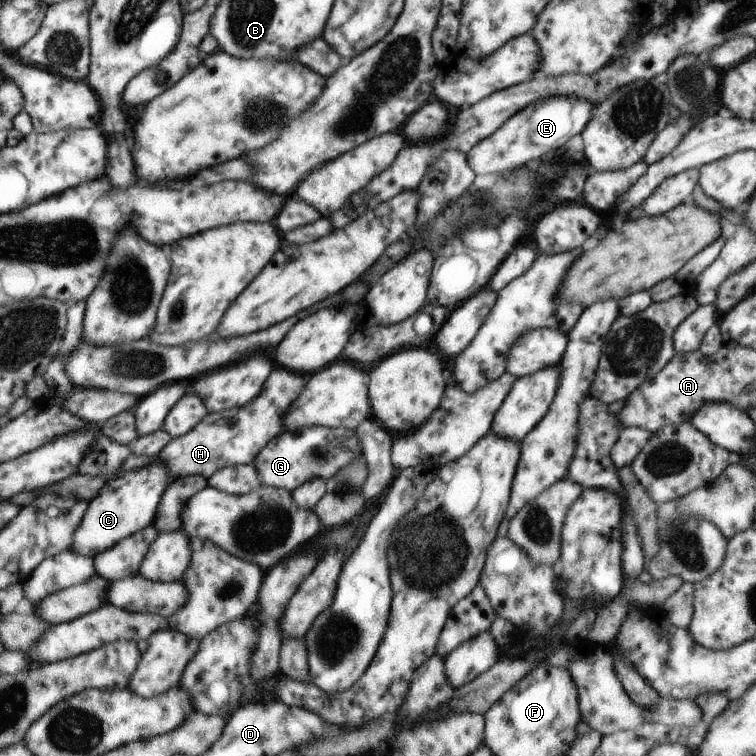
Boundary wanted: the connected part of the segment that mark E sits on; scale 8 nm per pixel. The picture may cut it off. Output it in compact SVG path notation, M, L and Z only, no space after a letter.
M551 96L537 99L525 109L503 121L497 130L489 137L479 141L471 150L467 151L466 158L475 174L504 174L507 170L525 165L529 160L543 158L543 156L556 156L555 150L559 150L569 138L579 134L586 128L591 107L589 102L573 99L569 96Z

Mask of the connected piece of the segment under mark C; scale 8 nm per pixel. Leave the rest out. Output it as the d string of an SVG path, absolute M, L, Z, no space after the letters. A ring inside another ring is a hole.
M158 463L109 481L99 496L88 504L86 516L75 531L72 550L77 554L95 558L127 537L133 536L138 530L151 525L155 509L158 508L158 502L169 482L166 468Z

